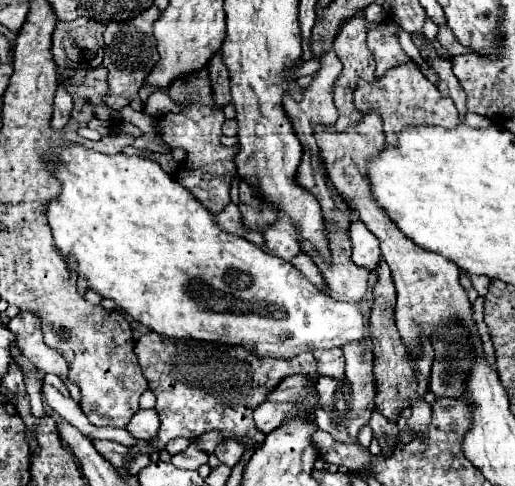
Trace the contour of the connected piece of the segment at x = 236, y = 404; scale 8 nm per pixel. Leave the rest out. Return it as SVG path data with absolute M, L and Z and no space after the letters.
M157 332L143 334L135 344L135 354L139 358L143 376L149 382L149 390L157 396L155 410L161 418L161 428L157 436L149 442L155 450L163 450L169 440L173 438L189 438L195 440L205 432L219 430L225 438L231 436L245 436L245 452L259 448L261 440L265 440L265 434L257 432L257 426L253 424L253 410L257 404L265 402L265 396L277 388L277 384L293 374L317 374L317 362L313 354L303 352L301 356L295 356L291 360L275 360L275 358L257 358L255 354L243 350L243 348L231 348L221 344L203 344L193 340L173 340L167 336L161 336Z

